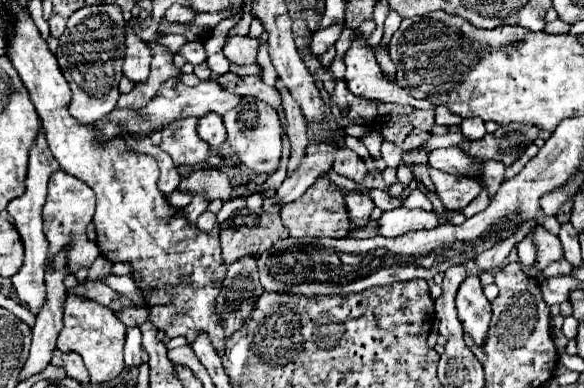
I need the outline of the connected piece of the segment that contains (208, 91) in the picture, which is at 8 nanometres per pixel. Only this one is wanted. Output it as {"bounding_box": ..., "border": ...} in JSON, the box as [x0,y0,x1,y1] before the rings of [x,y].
{"bounding_box":[96,78,242,136],"border":[[[168,78],[160,90],[156,92],[156,96],[148,102],[148,106],[140,112],[134,110],[118,110],[110,112],[108,116],[104,116],[104,120],[96,122],[96,128],[102,130],[102,136],[120,136],[120,128],[124,132],[130,132],[134,136],[146,136],[154,130],[160,130],[164,124],[168,124],[168,120],[176,120],[180,116],[194,116],[194,118],[202,118],[208,112],[216,112],[216,114],[226,114],[228,110],[232,110],[234,106],[238,106],[242,102],[242,96],[228,92],[226,88],[222,88],[216,80],[204,80],[194,88],[188,88],[180,82],[180,78]]]}

